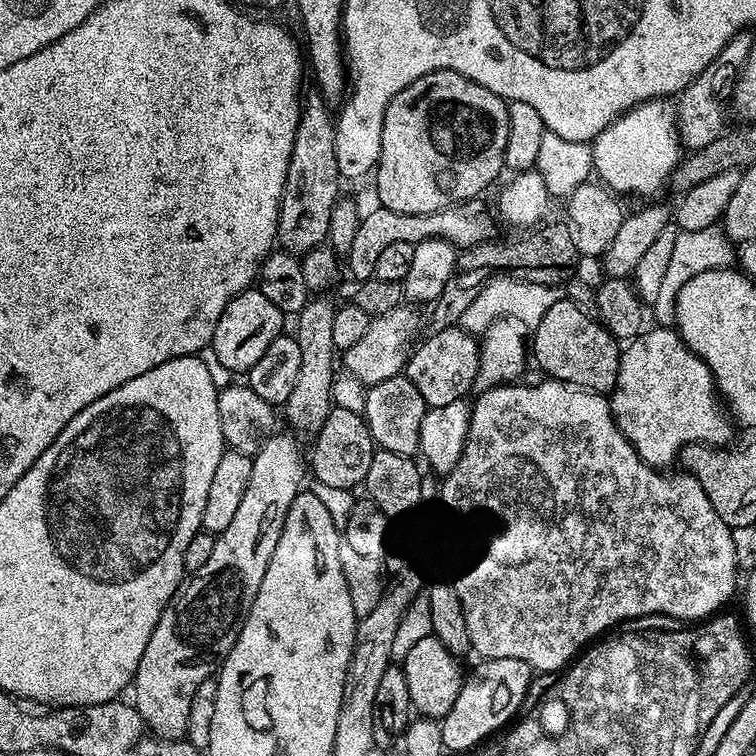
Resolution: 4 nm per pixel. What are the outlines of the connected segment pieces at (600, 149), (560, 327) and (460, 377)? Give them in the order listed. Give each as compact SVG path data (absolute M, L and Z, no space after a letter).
M667 99L648 100L625 112L606 130L602 130L591 141L592 166L599 183L613 193L629 192L632 196L652 194L660 187L669 183L669 176L682 159L682 145L680 135L676 132L676 110Z
M562 298L542 314L542 322L534 325L530 336L530 356L545 377L574 382L595 392L611 393L618 382L618 366L622 348L616 337L604 329L599 319L578 310L574 302Z
M453 326L441 332L432 332L429 340L421 339L413 347L406 365L406 375L410 382L414 382L418 394L422 394L428 408L447 406L455 400L463 400L468 396L467 392L473 391L475 376L479 370L480 340L472 336L475 335L469 329Z

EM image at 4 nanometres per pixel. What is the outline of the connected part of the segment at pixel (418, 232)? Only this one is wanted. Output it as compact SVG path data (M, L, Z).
M476 202L453 204L451 208L443 208L430 214L398 214L394 210L386 210L379 206L373 207L373 212L365 211L360 218L358 234L354 234L354 242L346 254L347 271L348 268L352 271L353 281L356 282L373 279L378 254L382 254L382 249L394 242L410 242L417 245L430 238L442 238L455 244L457 249L463 250L493 239L492 220L478 205Z

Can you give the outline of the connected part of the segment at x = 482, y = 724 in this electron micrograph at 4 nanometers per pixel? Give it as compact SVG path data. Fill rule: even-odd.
M518 658L481 659L479 663L472 673L469 671L465 675L464 685L458 690L458 698L454 698L454 706L439 721L442 742L449 753L464 752L482 743L491 732L499 733L528 696L528 687L534 677L534 669L529 664Z

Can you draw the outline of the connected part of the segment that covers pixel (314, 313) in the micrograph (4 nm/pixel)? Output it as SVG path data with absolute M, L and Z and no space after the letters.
M328 294L313 295L295 317L294 335L302 350L302 363L294 390L290 393L288 401L282 405L282 416L284 412L289 426L293 428L289 429L300 438L315 438L318 430L322 430L322 422L326 422L334 406L332 383L338 375L338 350L334 346L334 314L338 304L330 297Z

